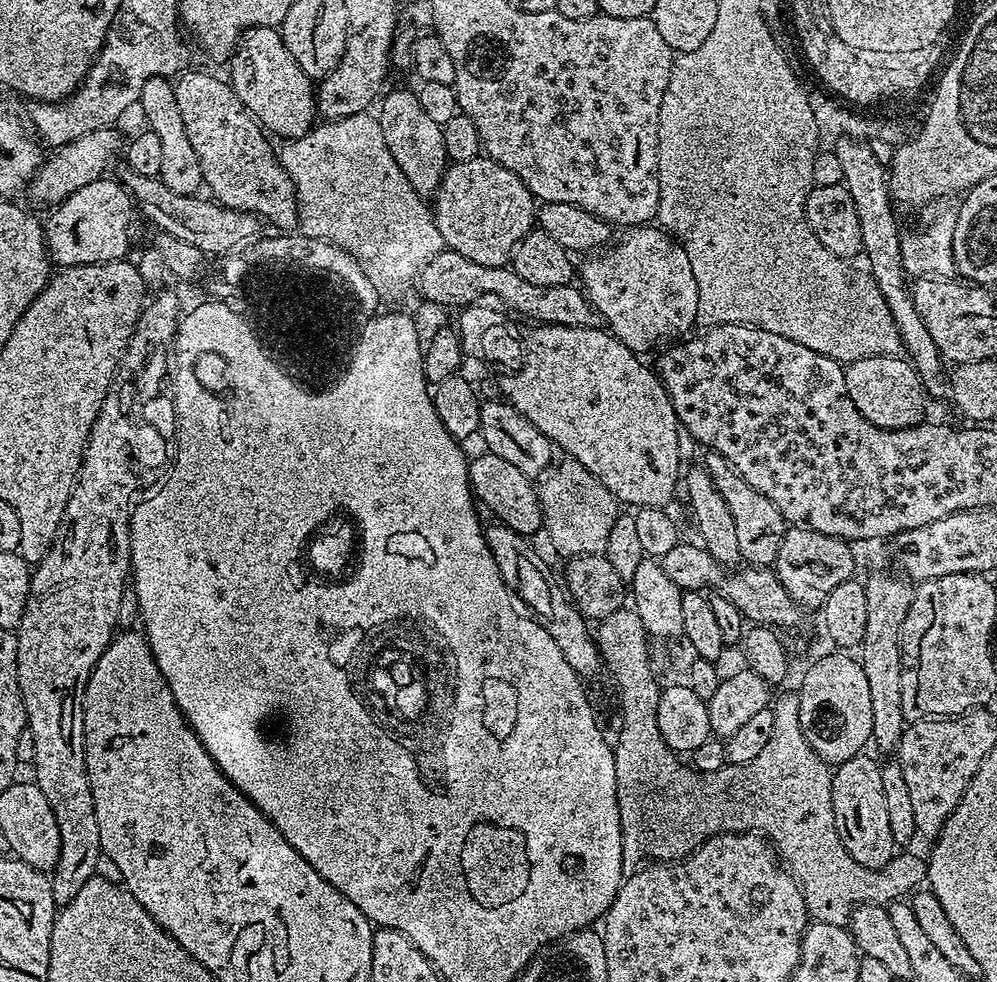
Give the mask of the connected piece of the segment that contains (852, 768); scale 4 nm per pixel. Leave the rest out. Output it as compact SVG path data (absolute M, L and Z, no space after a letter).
M861 754L839 765L832 772L832 805L838 838L842 838L842 846L846 846L850 858L854 858L854 862L864 868L887 869L893 856L897 855L898 845L894 842L894 834L890 834L881 765L876 765L868 754Z

